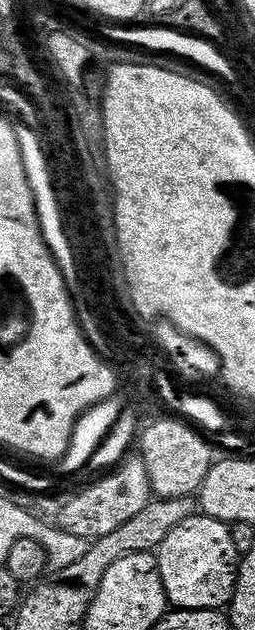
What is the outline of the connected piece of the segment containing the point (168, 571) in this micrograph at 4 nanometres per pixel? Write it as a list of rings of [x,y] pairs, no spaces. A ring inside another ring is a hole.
[[[203,519],[203,522],[200,525],[191,525],[192,523],[184,524],[182,527],[174,528],[171,533],[168,535],[167,538],[164,539],[163,542],[159,546],[157,546],[157,568],[159,574],[161,575],[161,579],[163,580],[163,586],[165,587],[165,591],[167,592],[167,600],[170,602],[172,606],[175,605],[179,609],[219,609],[228,604],[232,600],[233,597],[233,589],[232,586],[229,584],[227,586],[227,580],[232,580],[233,577],[233,569],[231,573],[231,533],[226,524],[221,521],[210,521],[207,519]]]

